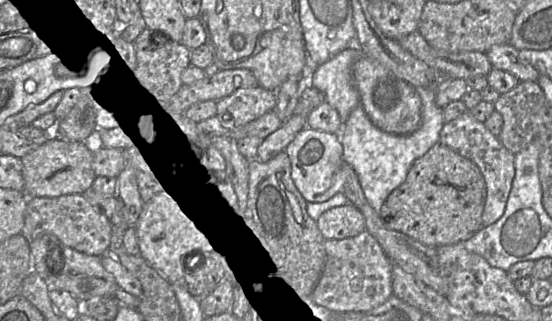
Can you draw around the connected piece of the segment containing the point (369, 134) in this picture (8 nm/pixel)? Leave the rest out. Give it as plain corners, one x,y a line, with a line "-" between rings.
416,88
422,103
422,123
408,135
395,135
379,129
359,104
344,123
340,133
343,159
357,174
364,196
370,206
380,212
390,193
406,179
413,162
439,143
440,132
445,123
443,110
436,104
436,89

